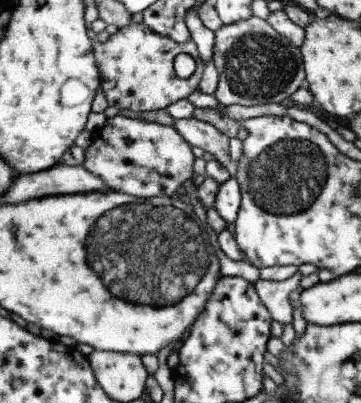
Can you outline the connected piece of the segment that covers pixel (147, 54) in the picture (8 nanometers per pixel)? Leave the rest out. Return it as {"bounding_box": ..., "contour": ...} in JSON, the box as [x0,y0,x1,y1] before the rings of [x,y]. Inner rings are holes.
{"bounding_box":[91,23,203,115],"contour":[[[130,23],[116,33],[109,35],[104,43],[91,41],[93,56],[98,66],[100,91],[107,105],[130,115],[142,111],[164,109],[196,91],[200,81],[203,61],[200,59],[194,41],[190,38],[177,43],[166,35],[159,35],[141,23]],[[178,53],[187,53],[195,61],[193,73],[181,79],[172,70],[172,59]]]}

